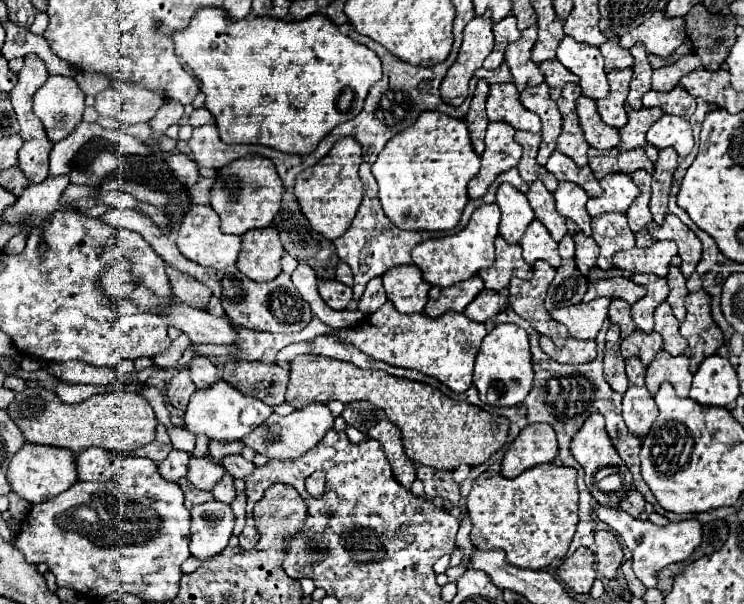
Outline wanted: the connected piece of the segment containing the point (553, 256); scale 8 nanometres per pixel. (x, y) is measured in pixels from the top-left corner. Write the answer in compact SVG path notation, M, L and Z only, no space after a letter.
M540 220L530 222L520 240L520 246L524 250L522 256L528 264L534 264L536 260L546 260L554 268L560 266L558 244L550 238L550 232L540 224Z

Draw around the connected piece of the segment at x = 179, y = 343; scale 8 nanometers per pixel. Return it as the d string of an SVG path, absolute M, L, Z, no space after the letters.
M180 334L172 342L172 346L170 346L168 352L164 352L162 356L154 356L154 364L158 364L160 368L174 368L178 364L178 360L182 358L182 354L184 354L186 348L190 348L190 340L188 340L188 336Z

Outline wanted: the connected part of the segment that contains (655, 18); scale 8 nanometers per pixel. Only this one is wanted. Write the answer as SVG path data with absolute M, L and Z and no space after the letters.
M654 12L644 24L620 36L622 48L632 48L634 42L642 42L650 54L668 56L686 40L684 18L666 18L662 12Z

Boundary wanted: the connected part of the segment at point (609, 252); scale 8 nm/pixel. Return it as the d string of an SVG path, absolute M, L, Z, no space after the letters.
M600 214L592 218L592 238L600 246L598 268L612 268L612 256L618 250L630 250L634 246L634 236L628 228L626 214Z

